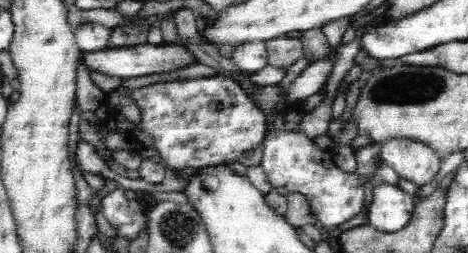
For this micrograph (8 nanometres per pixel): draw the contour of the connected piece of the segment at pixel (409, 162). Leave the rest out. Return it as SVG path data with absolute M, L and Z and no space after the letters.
M409 138L389 139L381 147L381 160L401 179L407 179L417 186L433 182L442 161L437 153L423 142Z

